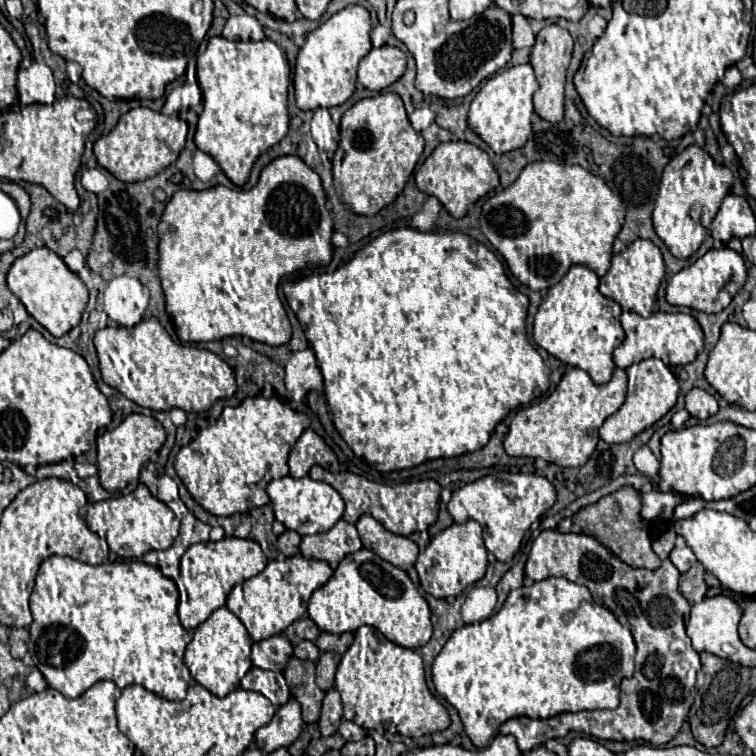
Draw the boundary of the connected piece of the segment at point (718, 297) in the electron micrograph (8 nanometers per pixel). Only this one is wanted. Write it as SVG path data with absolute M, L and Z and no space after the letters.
M712 248L692 266L682 268L678 274L670 278L666 288L666 300L674 306L686 306L686 308L702 310L706 314L716 314L732 302L734 294L744 286L744 282L746 282L744 258L732 248L720 248L720 250Z

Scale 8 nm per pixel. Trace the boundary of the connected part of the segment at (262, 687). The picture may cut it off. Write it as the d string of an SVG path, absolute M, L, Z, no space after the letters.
M252 666L240 684L244 690L264 692L264 696L275 707L285 704L291 697L290 688L281 672L275 673Z

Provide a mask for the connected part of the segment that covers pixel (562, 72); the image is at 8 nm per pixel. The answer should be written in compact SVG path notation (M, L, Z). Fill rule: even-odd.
M550 24L542 28L536 36L536 44L530 54L530 66L536 72L536 80L540 84L538 92L534 94L534 112L544 118L546 122L560 122L564 116L564 82L566 82L566 70L572 56L572 36L568 30L560 28L558 24Z

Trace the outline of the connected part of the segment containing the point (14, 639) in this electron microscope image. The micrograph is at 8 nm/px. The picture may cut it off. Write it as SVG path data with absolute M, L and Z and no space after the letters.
M14 628L10 634L10 654L14 658L24 658L26 654L26 644L28 644L28 630L26 628Z

